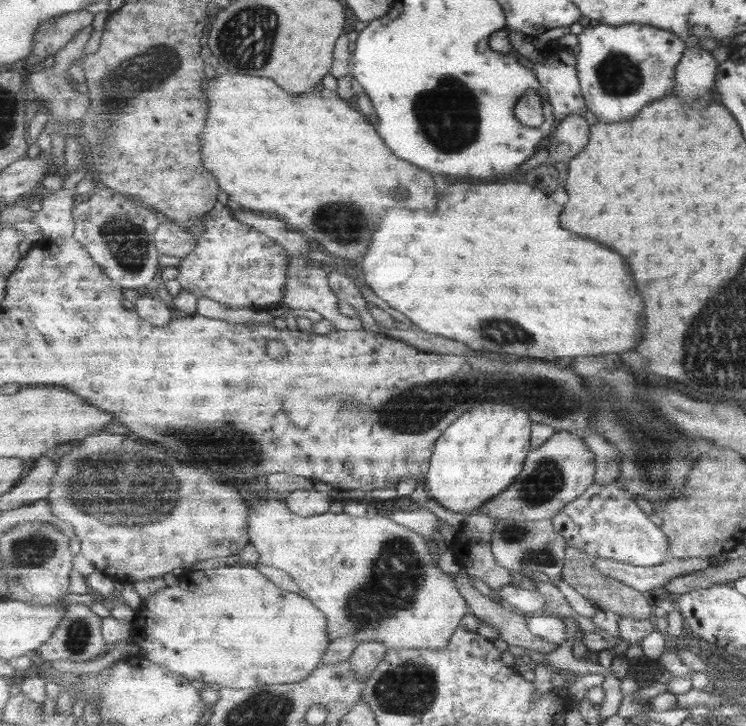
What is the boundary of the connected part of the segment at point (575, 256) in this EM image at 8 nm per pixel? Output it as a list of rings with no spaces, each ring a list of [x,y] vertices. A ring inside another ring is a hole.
[[[512,178],[510,184],[470,184],[470,182],[452,184],[452,186],[448,186],[446,192],[442,192],[442,196],[440,196],[440,200],[438,200],[438,206],[428,208],[428,210],[424,210],[424,212],[420,212],[420,210],[402,210],[402,208],[388,208],[388,210],[384,210],[382,220],[380,220],[380,224],[378,224],[378,230],[376,230],[376,234],[374,234],[374,242],[372,242],[372,246],[370,246],[365,257],[357,263],[358,269],[363,280],[371,287],[375,294],[387,301],[396,310],[404,312],[406,317],[412,321],[414,327],[431,334],[452,338],[452,340],[460,340],[460,342],[468,344],[470,348],[477,351],[482,352],[482,350],[484,350],[484,352],[488,352],[488,350],[490,350],[490,354],[508,352],[508,354],[536,356],[536,358],[548,358],[548,356],[554,354],[554,356],[558,358],[558,356],[592,356],[592,354],[604,354],[604,352],[620,354],[620,352],[624,352],[624,350],[634,348],[634,346],[638,344],[638,340],[640,340],[640,334],[642,334],[642,328],[644,328],[644,326],[642,326],[642,324],[644,324],[644,318],[642,318],[642,304],[640,304],[640,298],[636,298],[636,288],[634,288],[634,280],[632,280],[632,276],[630,276],[628,266],[624,264],[624,260],[622,260],[616,252],[612,252],[612,250],[608,250],[608,248],[604,248],[604,246],[600,246],[600,244],[596,244],[596,242],[592,242],[592,240],[580,238],[580,236],[568,232],[566,228],[562,228],[562,224],[560,224],[562,212],[564,212],[564,206],[558,202],[554,202],[544,190],[534,188],[532,184],[524,184],[524,182],[518,178]]]

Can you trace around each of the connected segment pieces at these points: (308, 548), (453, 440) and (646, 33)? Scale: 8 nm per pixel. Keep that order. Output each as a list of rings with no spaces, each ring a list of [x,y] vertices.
[[[254,494],[248,496],[248,500],[256,508],[254,518],[250,516],[250,536],[252,538],[251,542],[256,544],[260,551],[260,563],[282,568],[282,570],[286,570],[286,572],[290,572],[294,576],[294,580],[304,590],[304,595],[310,596],[310,600],[314,600],[314,604],[318,604],[318,608],[322,608],[326,612],[326,616],[330,616],[331,640],[342,638],[342,636],[354,636],[359,645],[376,640],[376,642],[380,642],[380,644],[384,644],[388,648],[396,648],[396,651],[399,652],[418,650],[418,648],[422,648],[422,650],[426,648],[426,651],[442,651],[444,648],[449,647],[450,641],[460,628],[460,624],[462,624],[462,618],[472,612],[471,606],[464,594],[462,594],[461,589],[458,588],[456,580],[438,565],[440,558],[439,555],[436,555],[436,552],[432,552],[432,549],[430,549],[430,540],[414,529],[395,521],[389,514],[385,516],[350,516],[350,513],[346,512],[340,514],[327,512],[322,516],[300,516],[294,514],[290,510],[290,506],[282,500],[273,498],[272,500],[262,500],[262,498],[254,496]]]
[[[487,402],[474,406],[466,412],[452,428],[446,429],[446,436],[438,440],[431,462],[431,472],[426,476],[429,496],[445,508],[468,516],[480,512],[480,507],[494,499],[498,494],[519,480],[533,448],[533,426],[536,422],[530,413],[518,405],[510,403]]]
[[[643,24],[588,25],[578,34],[578,79],[590,112],[597,122],[632,120],[646,104],[674,90],[674,70],[686,43],[666,29]]]

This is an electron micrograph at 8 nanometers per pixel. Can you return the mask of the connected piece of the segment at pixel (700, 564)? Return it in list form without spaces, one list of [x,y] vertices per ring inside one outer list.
[[[596,557],[592,568],[596,568],[600,574],[610,576],[618,582],[632,586],[636,590],[645,594],[650,594],[656,588],[662,588],[664,583],[674,577],[706,570],[706,568],[716,566],[716,557],[690,557],[679,559],[669,558],[666,562],[658,566],[634,566],[617,560]]]

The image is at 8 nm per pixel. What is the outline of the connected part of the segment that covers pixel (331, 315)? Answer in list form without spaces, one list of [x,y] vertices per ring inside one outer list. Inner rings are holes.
[[[292,258],[290,274],[288,274],[288,288],[286,288],[285,302],[294,309],[316,310],[327,319],[337,330],[362,331],[365,325],[361,319],[349,318],[341,311],[341,298],[336,294],[330,282],[330,268],[321,268],[308,264],[305,259]]]

